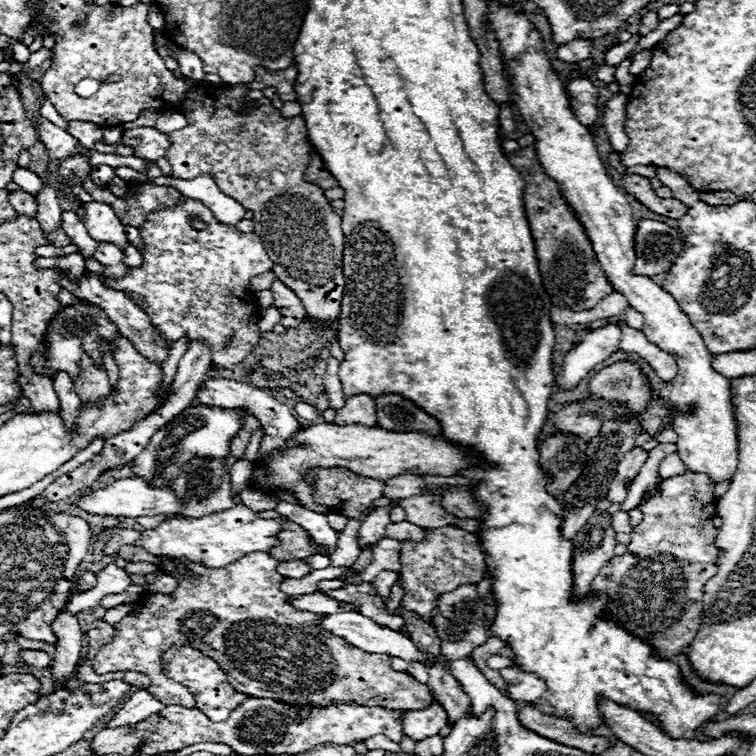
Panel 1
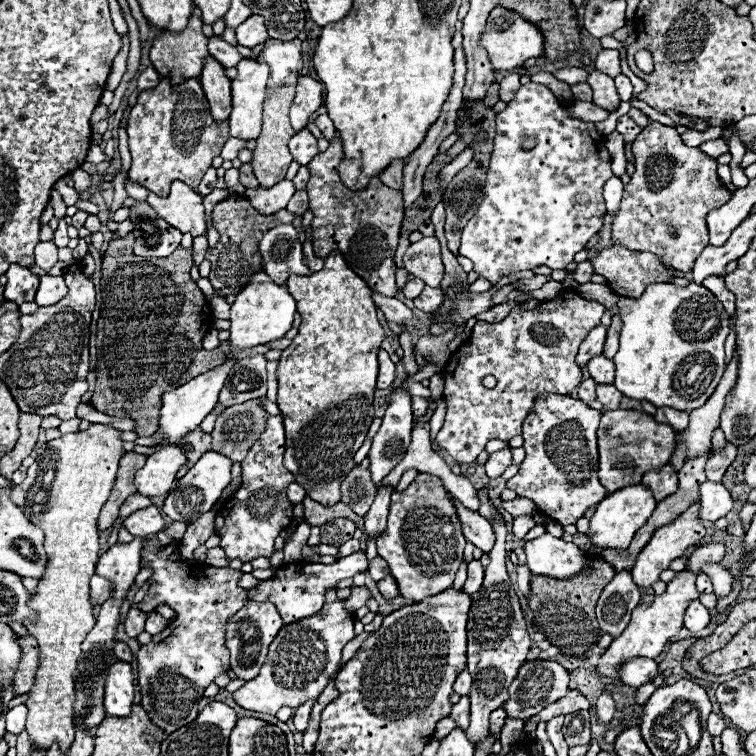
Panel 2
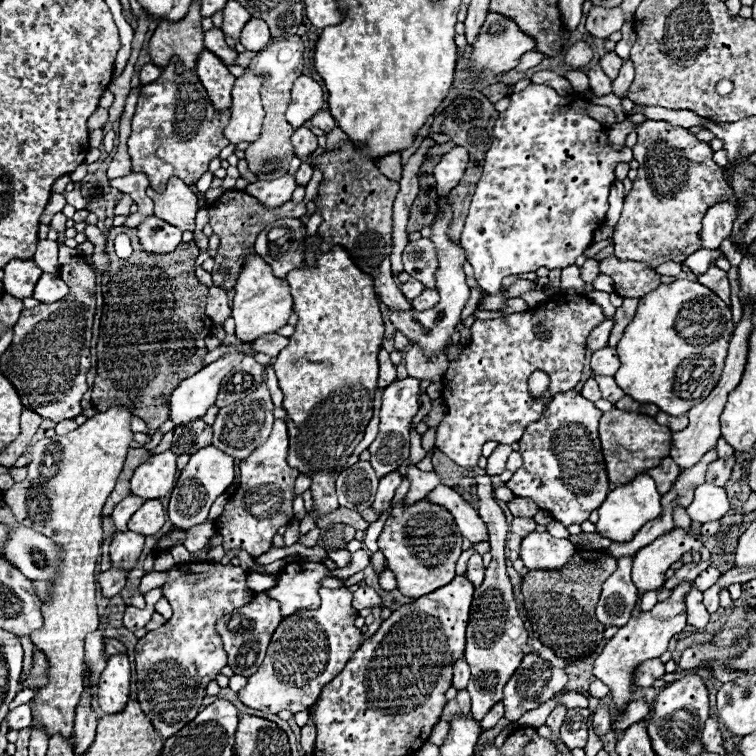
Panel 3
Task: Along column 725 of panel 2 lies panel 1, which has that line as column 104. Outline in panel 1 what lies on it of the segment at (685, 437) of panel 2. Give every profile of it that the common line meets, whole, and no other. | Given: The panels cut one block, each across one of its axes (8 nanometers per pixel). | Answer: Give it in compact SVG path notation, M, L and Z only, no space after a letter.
M88 356L80 360L80 366L84 374L80 374L80 378L76 380L76 394L82 398L82 404L102 402L110 394L110 382L106 372L96 370Z

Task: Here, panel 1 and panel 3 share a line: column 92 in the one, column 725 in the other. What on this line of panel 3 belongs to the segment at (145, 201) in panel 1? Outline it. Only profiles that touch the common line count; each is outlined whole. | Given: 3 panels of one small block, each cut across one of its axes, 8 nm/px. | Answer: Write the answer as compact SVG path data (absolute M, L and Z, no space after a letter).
M646 120L642 126L634 126L638 130L638 142L636 146L632 148L634 152L634 158L638 160L638 176L634 180L634 186L632 190L624 196L624 210L622 210L622 216L618 220L618 224L614 226L614 234L612 234L612 240L614 240L614 248L616 248L616 256L620 260L634 260L634 262L648 262L650 266L660 266L664 262L676 262L676 264L682 264L690 254L694 254L696 250L700 250L700 230L702 230L702 218L706 214L708 208L712 208L716 202L720 202L722 198L732 198L734 192L732 188L726 184L726 180L722 178L722 168L712 160L712 150L710 150L710 144L706 142L698 142L696 136L692 132L688 132L686 128L680 128L680 126L672 126L664 120Z

